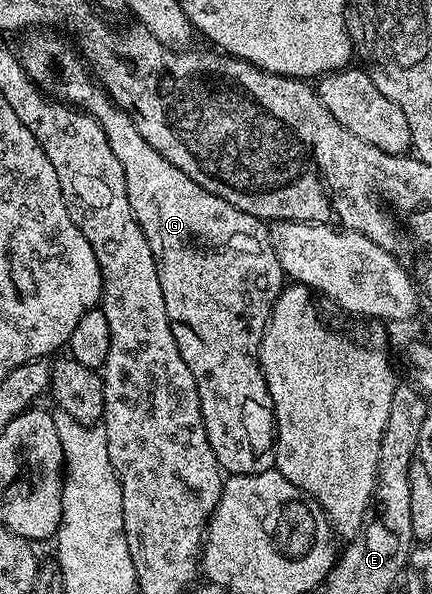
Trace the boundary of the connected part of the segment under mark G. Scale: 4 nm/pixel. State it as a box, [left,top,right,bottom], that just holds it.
[17,30,285,476]

